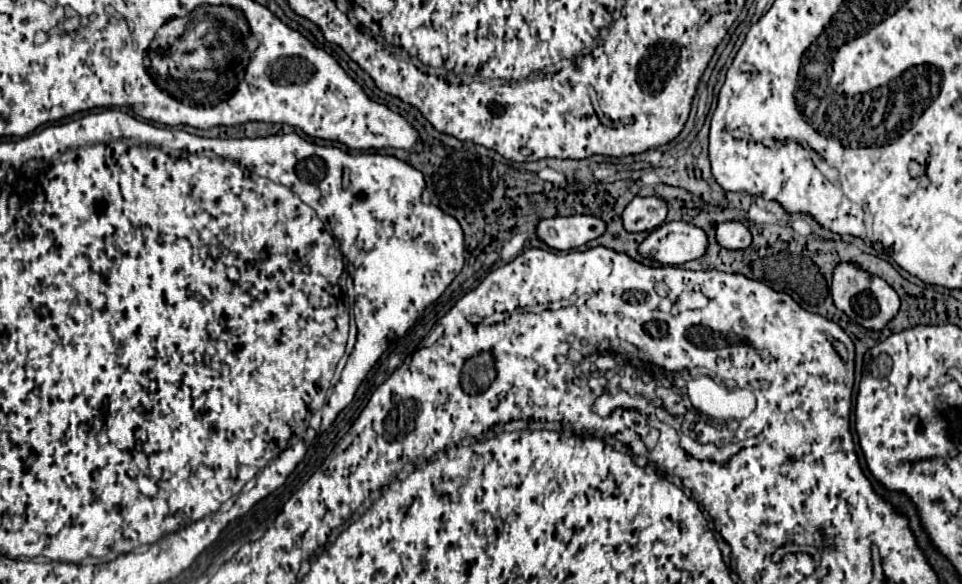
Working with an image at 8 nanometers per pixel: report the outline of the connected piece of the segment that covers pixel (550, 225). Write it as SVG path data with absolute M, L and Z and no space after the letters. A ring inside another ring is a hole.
M557 216L537 224L537 236L549 248L573 250L599 238L605 232L605 222L595 216Z

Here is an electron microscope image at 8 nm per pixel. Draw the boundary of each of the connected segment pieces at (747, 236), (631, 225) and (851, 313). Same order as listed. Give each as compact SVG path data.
M737 220L725 222L717 226L717 242L727 250L745 250L751 244L751 232Z
M637 196L627 204L621 218L627 232L651 232L665 222L667 204L657 196Z
M839 264L835 268L833 274L833 284L831 284L831 294L835 300L835 306L845 312L851 320L855 320L857 324L861 324L867 330L881 330L885 328L885 324L889 320L893 320L893 316L897 316L899 312L899 296L897 292L879 276L873 276L865 270L859 270L853 264Z

